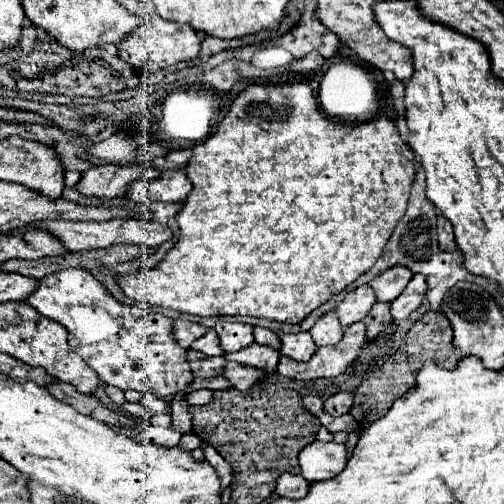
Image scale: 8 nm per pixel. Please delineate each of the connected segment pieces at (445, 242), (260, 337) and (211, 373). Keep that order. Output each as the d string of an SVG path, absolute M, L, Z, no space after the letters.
M443 221L443 225L439 225L439 247L443 251L455 251L457 249L455 235L453 235L453 225L449 221Z
M255 327L255 341L261 345L267 345L267 347L273 347L273 349L281 349L281 339L271 329Z
M189 351L189 363L191 369L195 373L195 377L201 379L211 379L211 377L219 377L221 375L221 367L225 367L225 359L223 357L205 357L199 351Z

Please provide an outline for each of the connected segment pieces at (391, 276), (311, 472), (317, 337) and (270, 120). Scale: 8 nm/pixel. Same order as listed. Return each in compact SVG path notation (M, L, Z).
M393 265L381 275L377 275L369 285L377 293L379 301L393 301L397 299L397 295L401 295L403 287L409 283L411 277L413 277L413 271L409 271L409 267Z
M313 441L299 453L299 465L301 475L309 483L333 479L347 465L347 449L345 445L339 445L335 441Z
M329 311L329 313L325 313L315 325L313 325L313 329L309 331L311 333L311 337L313 337L313 341L321 347L321 345L335 345L335 343L339 343L341 341L341 337L343 337L343 325L339 323L339 319L337 319L337 313L335 311Z
M307 83L293 85L249 85L229 107L229 113L219 123L217 131L193 147L193 157L187 165L187 177L193 181L193 191L185 199L183 209L177 215L177 223L181 229L181 237L175 247L165 255L165 259L149 269L137 271L119 277L119 285L129 299L145 301L159 307L171 307L177 311L185 311L191 315L251 315L251 317L267 317L281 323L301 323L309 317L319 305L327 303L333 295L341 293L349 283L353 283L359 275L369 271L373 263L383 253L393 227L399 223L401 215L407 211L411 185L415 179L415 153L403 145L403 139L393 121L387 117L373 117L369 123L337 123L323 115L317 103L313 103L313 91Z

